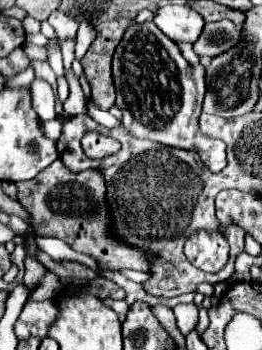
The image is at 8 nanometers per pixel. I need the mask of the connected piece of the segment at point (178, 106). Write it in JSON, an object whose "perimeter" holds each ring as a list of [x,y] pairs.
{"perimeter":[[[152,21],[134,23],[126,29],[112,57],[116,107],[124,113],[122,125],[138,139],[150,139],[166,147],[196,151],[212,173],[226,167],[226,145],[200,133],[198,117],[204,99],[204,67],[190,65]]]}

